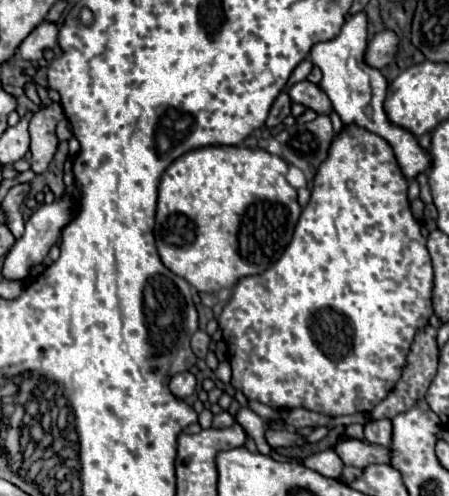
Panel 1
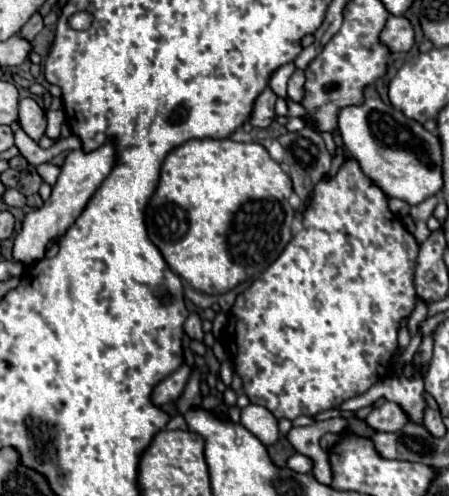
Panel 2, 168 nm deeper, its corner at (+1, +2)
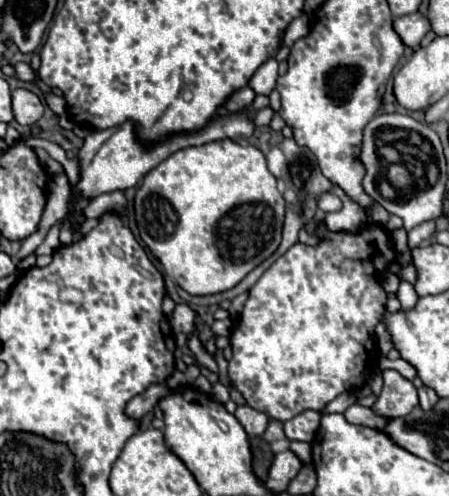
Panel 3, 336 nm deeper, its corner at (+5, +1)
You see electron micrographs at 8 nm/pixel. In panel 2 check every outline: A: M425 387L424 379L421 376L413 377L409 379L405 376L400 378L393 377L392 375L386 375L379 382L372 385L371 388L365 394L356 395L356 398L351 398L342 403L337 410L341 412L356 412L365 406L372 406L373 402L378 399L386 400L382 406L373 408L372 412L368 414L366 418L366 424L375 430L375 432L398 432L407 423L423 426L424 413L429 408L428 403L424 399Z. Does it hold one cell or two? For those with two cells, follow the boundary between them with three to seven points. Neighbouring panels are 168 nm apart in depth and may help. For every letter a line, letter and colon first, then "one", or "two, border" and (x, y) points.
A: two, border (386, 401), (389, 400), (396, 403), (403, 410), (409, 422)

